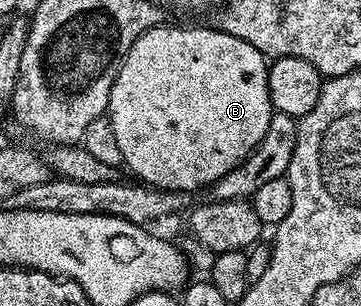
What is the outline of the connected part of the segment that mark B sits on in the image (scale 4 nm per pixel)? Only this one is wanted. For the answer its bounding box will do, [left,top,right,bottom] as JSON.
[108,23,272,190]

